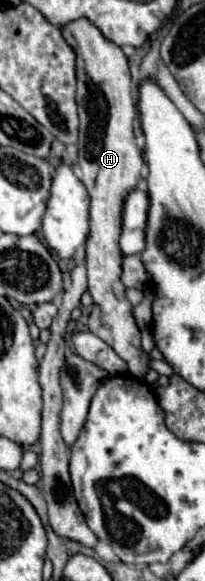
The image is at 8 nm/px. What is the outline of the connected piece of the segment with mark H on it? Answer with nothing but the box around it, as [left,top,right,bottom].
[61,18,149,378]

